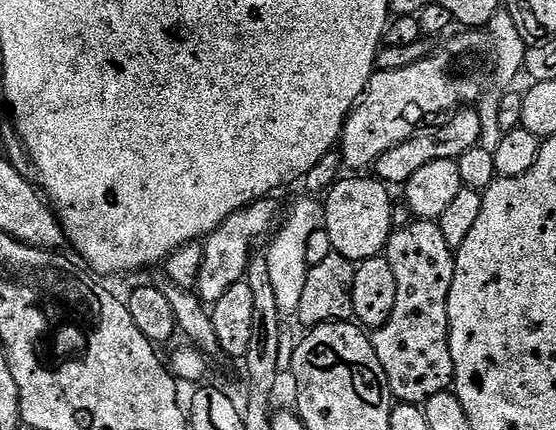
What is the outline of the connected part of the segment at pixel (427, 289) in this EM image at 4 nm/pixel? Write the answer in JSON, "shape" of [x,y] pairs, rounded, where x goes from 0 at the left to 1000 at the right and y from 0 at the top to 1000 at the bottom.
{"shape":[[[831,440],[822,444],[815,472],[793,498],[788,516],[759,509],[741,512],[737,521],[712,530],[696,560],[692,595],[700,621],[707,621],[707,649],[714,649],[714,705],[707,714],[707,733],[692,753],[665,777],[671,807],[678,816],[678,835],[685,835],[685,853],[696,874],[703,902],[703,921],[712,935],[728,942],[766,942],[779,919],[806,912],[818,881],[815,826],[808,807],[808,667],[815,667],[815,630],[818,600],[815,581],[824,584],[829,565],[836,565],[836,547],[858,521],[865,502],[867,447],[860,440]]]}

